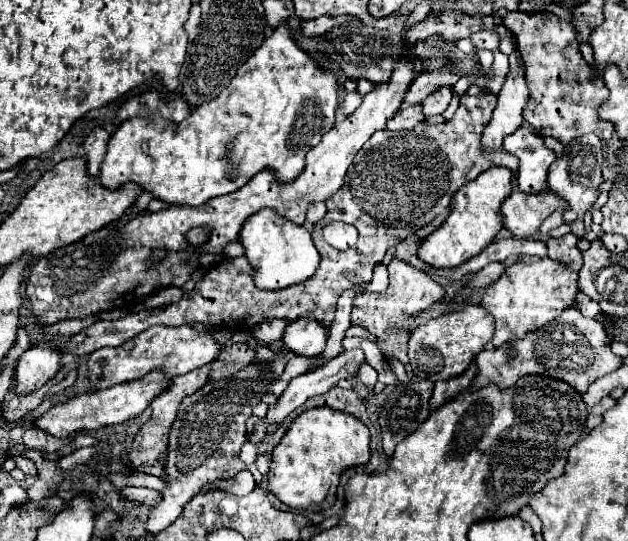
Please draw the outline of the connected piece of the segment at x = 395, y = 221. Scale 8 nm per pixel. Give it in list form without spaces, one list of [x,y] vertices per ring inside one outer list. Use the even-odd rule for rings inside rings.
[[[477,90],[475,94],[467,92],[461,96],[461,104],[455,116],[445,124],[417,124],[413,130],[407,132],[375,132],[353,158],[341,190],[327,200],[325,218],[314,226],[312,238],[319,248],[321,264],[315,276],[311,276],[303,284],[293,284],[291,288],[281,288],[279,292],[263,292],[255,288],[255,268],[247,264],[245,256],[225,258],[217,266],[209,268],[205,276],[195,284],[195,288],[177,304],[169,304],[157,310],[141,310],[113,322],[99,320],[87,330],[75,334],[67,344],[61,346],[61,350],[71,350],[71,354],[75,356],[83,356],[105,346],[121,346],[139,332],[147,330],[147,326],[155,324],[181,326],[201,322],[215,328],[223,326],[225,322],[225,326],[247,330],[247,326],[253,328],[269,318],[295,320],[299,316],[311,314],[313,318],[329,326],[339,294],[351,288],[355,282],[369,282],[373,268],[383,260],[385,252],[395,246],[395,242],[423,228],[435,216],[447,216],[451,210],[453,194],[459,188],[473,182],[491,166],[507,166],[513,170],[514,179],[517,178],[519,160],[515,160],[515,156],[503,152],[503,148],[495,152],[487,152],[481,148],[483,130],[491,120],[493,110],[495,96],[491,92]],[[333,220],[341,220],[357,228],[359,242],[355,246],[355,252],[351,252],[351,248],[341,252],[323,240],[322,228]]]

